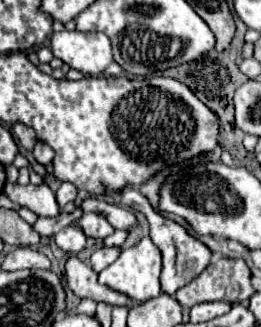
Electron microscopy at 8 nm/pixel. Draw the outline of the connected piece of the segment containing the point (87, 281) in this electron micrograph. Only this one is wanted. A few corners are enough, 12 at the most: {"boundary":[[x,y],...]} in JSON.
{"boundary":[[74,255],[64,279],[80,299],[130,305],[126,295],[100,285],[98,273]]}

